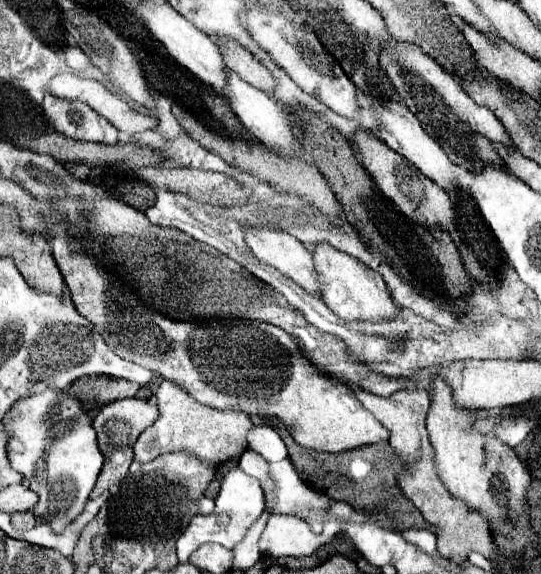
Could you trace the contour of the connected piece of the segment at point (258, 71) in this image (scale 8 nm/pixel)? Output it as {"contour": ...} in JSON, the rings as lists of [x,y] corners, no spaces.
{"contour":[[[219,41],[219,47],[225,55],[229,69],[233,69],[243,81],[247,81],[249,85],[253,85],[265,93],[275,91],[275,77],[253,55],[249,55],[245,49],[235,45],[233,41]]]}

